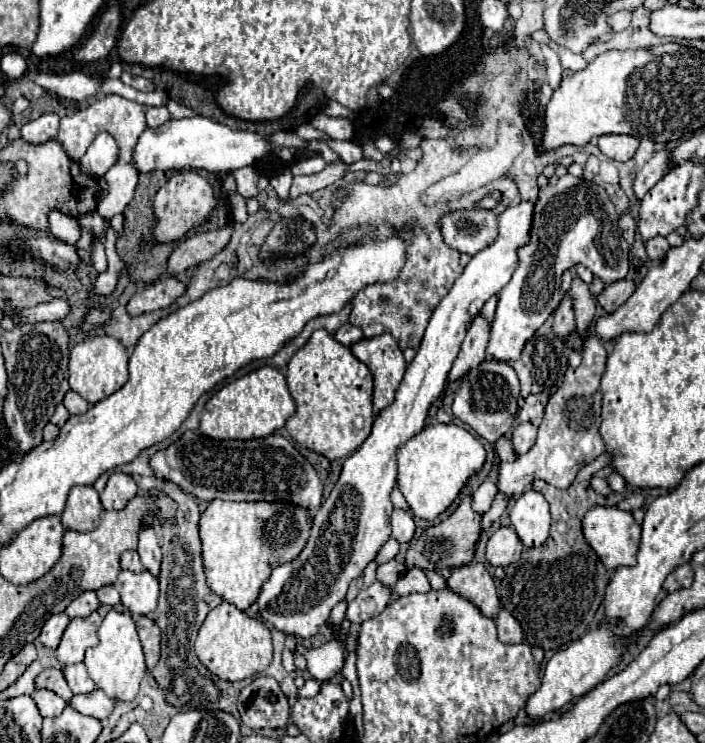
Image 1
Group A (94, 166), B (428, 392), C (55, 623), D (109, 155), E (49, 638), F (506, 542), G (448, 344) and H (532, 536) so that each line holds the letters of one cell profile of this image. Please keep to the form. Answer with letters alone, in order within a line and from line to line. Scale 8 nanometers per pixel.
A D
B G
C E
F
H

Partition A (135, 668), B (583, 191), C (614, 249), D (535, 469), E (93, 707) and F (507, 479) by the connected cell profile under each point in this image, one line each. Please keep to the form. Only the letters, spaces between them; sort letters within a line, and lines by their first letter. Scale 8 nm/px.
A
B C
D F
E

